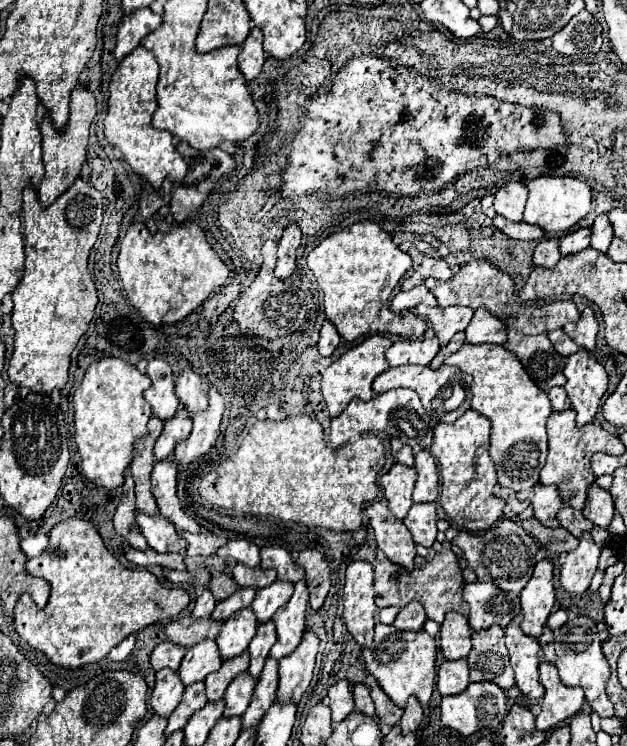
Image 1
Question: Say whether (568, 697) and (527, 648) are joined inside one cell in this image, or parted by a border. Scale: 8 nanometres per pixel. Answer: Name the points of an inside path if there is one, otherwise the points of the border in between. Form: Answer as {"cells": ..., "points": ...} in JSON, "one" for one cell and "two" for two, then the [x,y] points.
{"cells":"two","points":[[540,702],[540,700],[544,697],[545,688],[539,681],[539,667],[544,660]]}

